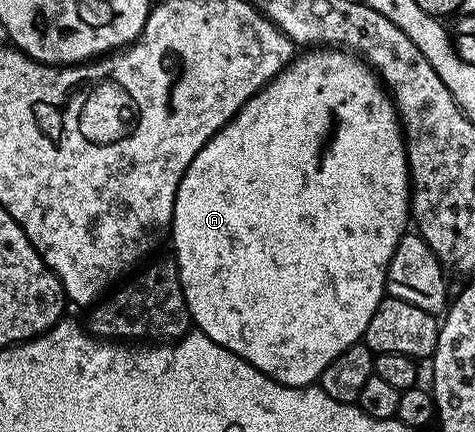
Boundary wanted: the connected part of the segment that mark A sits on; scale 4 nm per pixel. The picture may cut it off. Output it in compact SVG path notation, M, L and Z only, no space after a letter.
M320 47L318 49L307 49L304 51L307 51L304 55L303 52L296 54L295 58L280 71L279 75L271 80L266 87L261 88L261 90L258 91L258 93L255 94L255 96L204 145L201 149L201 153L197 153L197 157L193 157L189 169L181 177L181 185L177 189L175 208L173 209L171 229L169 232L169 243L175 246L173 258L175 264L179 267L179 280L183 286L183 296L187 302L189 313L191 314L192 324L194 324L198 330L202 331L204 335L207 335L213 341L217 341L217 345L221 345L225 349L237 353L237 357L249 361L249 365L253 365L261 373L265 373L270 379L286 387L312 386L312 384L319 380L321 373L334 359L341 357L341 353L345 353L345 349L349 349L352 345L362 340L365 329L369 325L369 321L373 321L373 313L377 313L379 302L385 298L385 292L387 290L387 266L393 257L393 253L397 249L397 245L401 241L401 237L408 234L409 220L411 219L411 168L407 166L407 145L403 133L403 125L399 121L399 112L396 111L394 102L387 88L383 86L379 76L367 66L364 60L360 59L357 55L351 54L349 51L336 49L334 47Z

